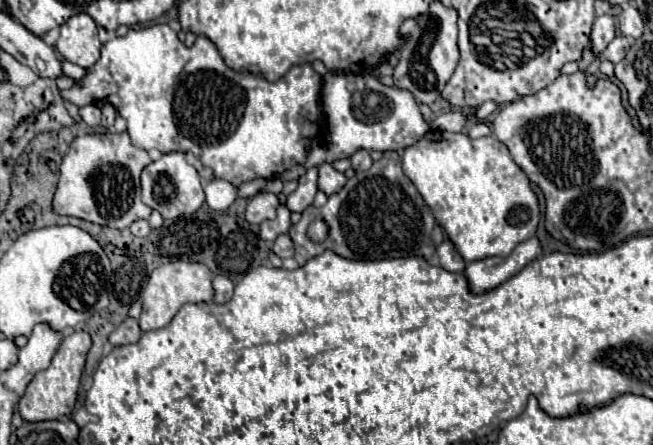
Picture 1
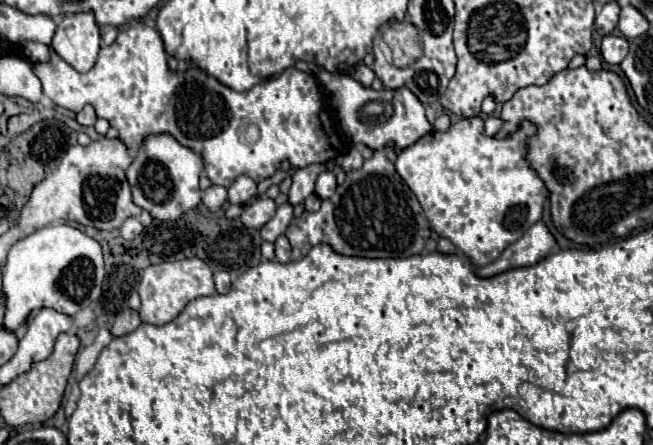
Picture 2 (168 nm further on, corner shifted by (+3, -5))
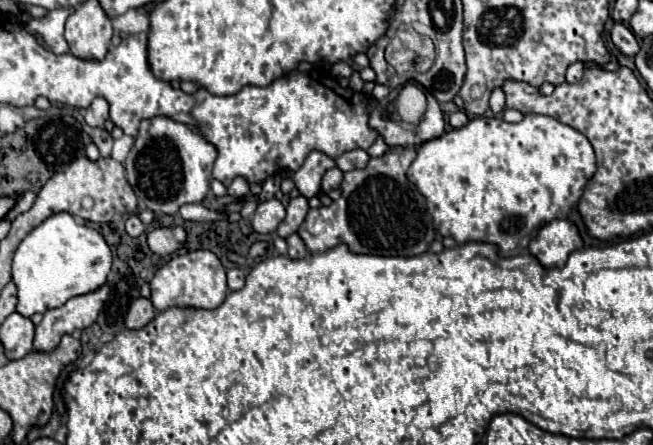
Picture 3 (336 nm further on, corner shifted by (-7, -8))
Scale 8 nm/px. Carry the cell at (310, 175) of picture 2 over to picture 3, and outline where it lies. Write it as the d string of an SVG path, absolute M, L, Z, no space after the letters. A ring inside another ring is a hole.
M314 150L314 152L310 152L310 154L306 156L304 164L302 164L300 170L294 174L292 180L294 180L294 184L296 184L296 188L300 190L302 196L312 198L312 196L316 196L318 190L320 190L320 180L322 180L322 176L324 176L324 172L330 170L330 168L334 168L334 166L336 166L336 164L334 164L334 160L332 160L330 156Z

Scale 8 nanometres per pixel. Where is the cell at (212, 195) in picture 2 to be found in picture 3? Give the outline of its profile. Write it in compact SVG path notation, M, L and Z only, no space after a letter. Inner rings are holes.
M240 176L234 178L232 184L228 186L228 194L234 196L234 198L242 198L242 196L246 196L248 190L250 190L250 184L246 182L246 178L240 178Z

